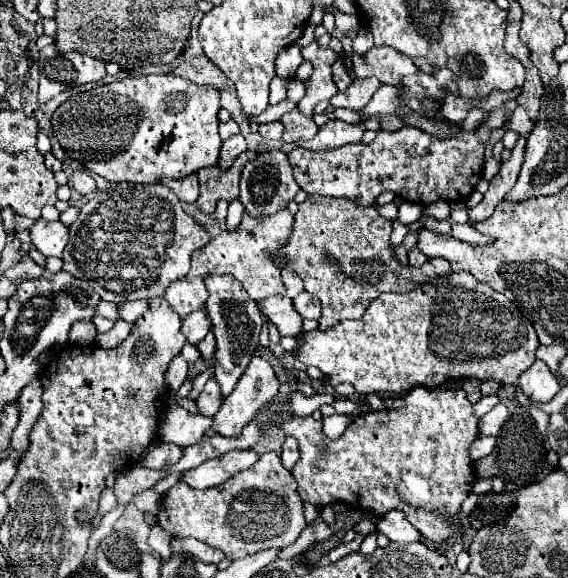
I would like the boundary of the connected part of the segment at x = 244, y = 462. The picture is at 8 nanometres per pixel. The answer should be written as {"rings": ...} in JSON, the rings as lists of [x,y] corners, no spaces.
{"rings":[[[233,450],[233,452],[227,452],[225,456],[207,460],[201,466],[185,472],[183,482],[199,490],[211,488],[211,486],[223,484],[225,480],[239,474],[241,470],[247,470],[257,460],[259,460],[259,454],[255,450]]]}

